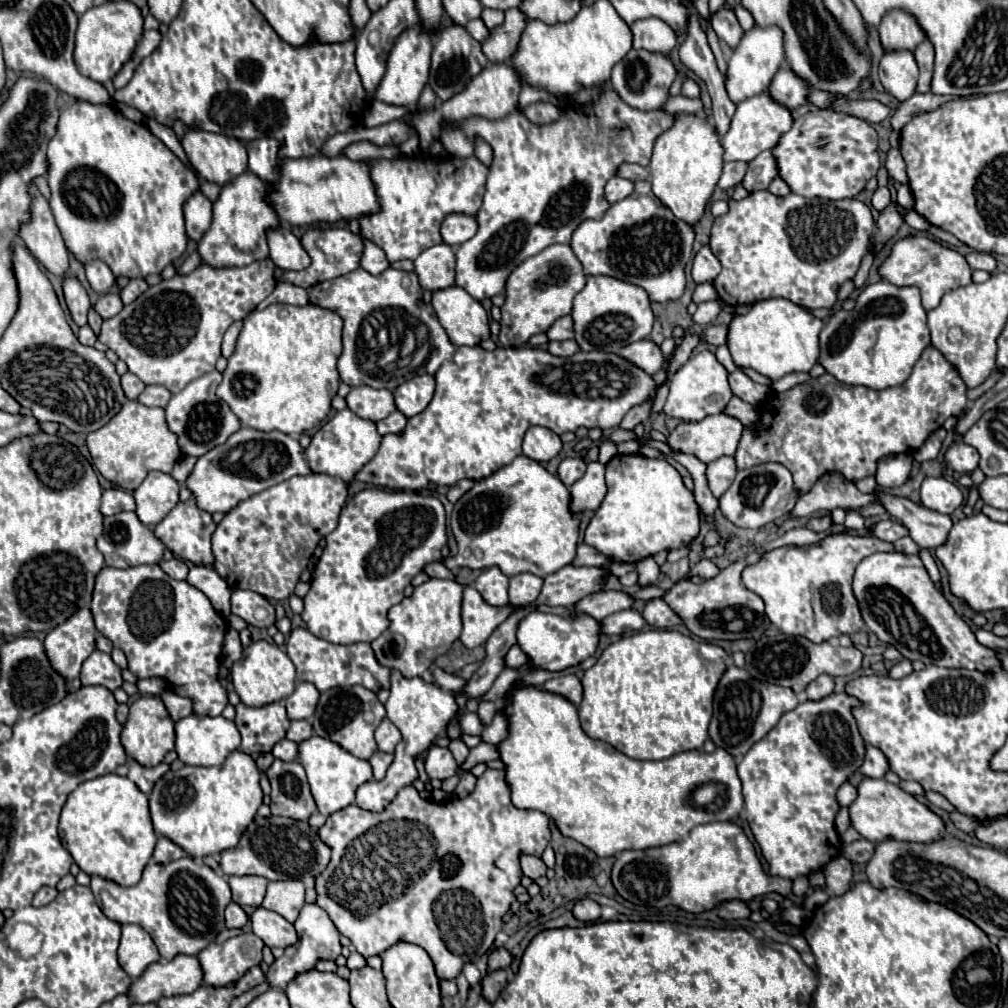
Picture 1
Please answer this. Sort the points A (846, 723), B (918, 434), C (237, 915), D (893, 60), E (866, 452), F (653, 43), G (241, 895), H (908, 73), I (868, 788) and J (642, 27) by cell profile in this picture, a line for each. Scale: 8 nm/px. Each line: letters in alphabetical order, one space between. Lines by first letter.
A
B E
C
D H
F J
G
I

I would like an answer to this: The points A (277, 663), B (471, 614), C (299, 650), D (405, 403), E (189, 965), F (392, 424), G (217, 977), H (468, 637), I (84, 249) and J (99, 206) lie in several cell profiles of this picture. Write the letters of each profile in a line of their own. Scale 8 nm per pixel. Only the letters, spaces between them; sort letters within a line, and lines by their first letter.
A
B H
C
D
E
F
G
I J

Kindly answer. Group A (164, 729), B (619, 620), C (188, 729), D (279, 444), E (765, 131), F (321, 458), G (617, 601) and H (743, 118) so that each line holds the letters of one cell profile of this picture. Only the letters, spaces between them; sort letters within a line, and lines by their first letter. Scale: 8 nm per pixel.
A
B
C
D
E H
F
G

